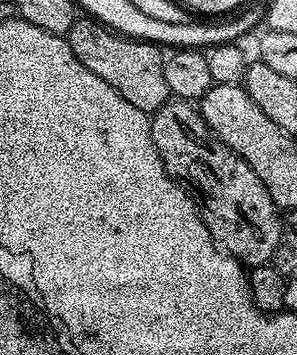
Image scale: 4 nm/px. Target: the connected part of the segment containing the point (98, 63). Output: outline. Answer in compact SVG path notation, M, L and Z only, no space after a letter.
M78 18L74 26L66 34L70 50L74 50L74 58L98 74L102 82L110 82L130 106L138 106L138 110L146 113L156 112L170 99L170 93L166 86L166 77L162 74L163 51L155 44L149 44L147 40L134 40L130 36L121 36L119 32L112 31L99 20L91 18Z

